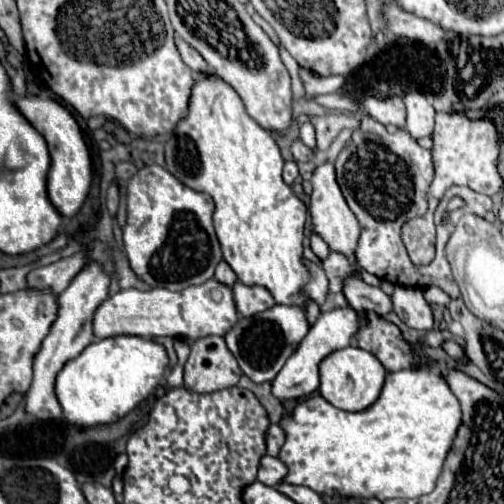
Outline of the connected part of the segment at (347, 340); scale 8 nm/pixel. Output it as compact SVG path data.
M349 306L345 308L335 308L331 312L321 314L315 324L309 328L307 336L301 340L299 348L293 352L293 356L287 360L287 364L281 368L281 372L271 380L271 394L279 400L293 400L293 398L305 398L309 394L313 394L319 388L319 362L339 350L345 348L353 342L353 334L355 330L359 330L359 326L363 326L365 320L351 310Z

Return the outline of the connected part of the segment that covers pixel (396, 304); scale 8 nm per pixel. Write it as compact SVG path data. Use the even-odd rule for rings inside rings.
M395 286L391 300L393 300L393 312L407 326L419 330L429 330L433 326L433 314L429 302L423 298L421 288Z

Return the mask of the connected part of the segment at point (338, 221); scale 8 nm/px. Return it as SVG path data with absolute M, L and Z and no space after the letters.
M325 162L325 164L317 166L311 182L313 182L313 192L311 192L311 202L309 202L309 216L311 216L311 224L313 224L311 230L325 240L325 244L329 246L331 252L339 252L349 262L355 262L355 250L357 250L361 226L359 226L359 220L355 218L355 214L349 210L337 182L335 182L333 164Z

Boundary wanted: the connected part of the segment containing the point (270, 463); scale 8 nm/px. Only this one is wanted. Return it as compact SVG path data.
M265 454L261 458L257 480L261 480L267 486L273 486L273 484L283 480L283 474L287 474L287 468L283 466L283 462L279 462L279 458L273 458L269 454Z

